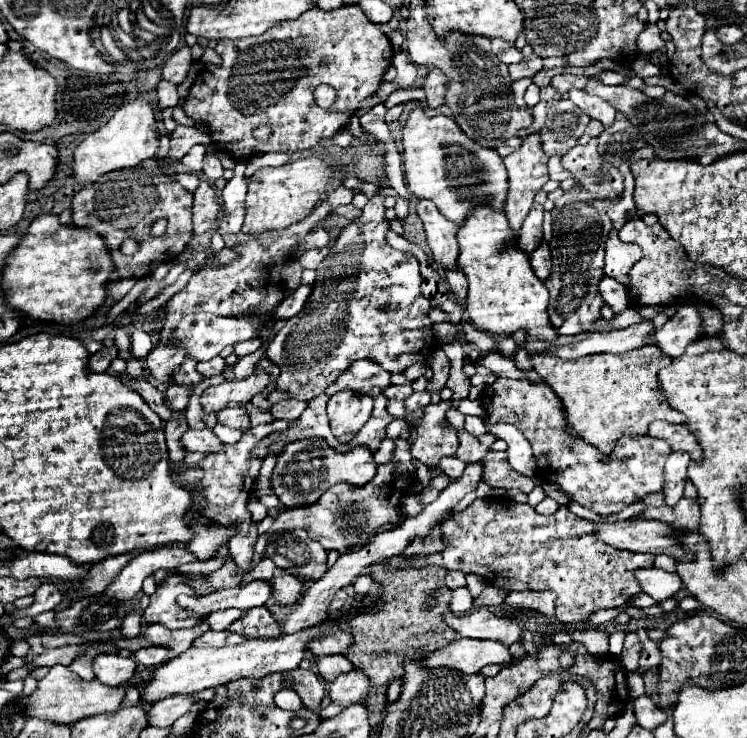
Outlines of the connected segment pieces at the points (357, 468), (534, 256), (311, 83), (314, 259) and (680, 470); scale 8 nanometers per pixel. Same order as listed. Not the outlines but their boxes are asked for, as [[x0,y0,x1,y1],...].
[[272,438,376,508],[530,242,552,280],[182,6,394,160],[298,248,328,270],[662,452,690,506]]

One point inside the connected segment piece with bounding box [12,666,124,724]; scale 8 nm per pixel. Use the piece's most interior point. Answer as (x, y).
(60, 696)

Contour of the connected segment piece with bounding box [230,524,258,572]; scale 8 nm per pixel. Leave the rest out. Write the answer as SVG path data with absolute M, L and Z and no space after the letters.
M256 524L250 526L250 532L246 536L236 536L232 542L230 542L230 554L234 556L234 562L236 562L236 568L238 572L248 572L250 570L250 562L252 562L252 548L256 544L256 538L258 538L258 532L256 532Z

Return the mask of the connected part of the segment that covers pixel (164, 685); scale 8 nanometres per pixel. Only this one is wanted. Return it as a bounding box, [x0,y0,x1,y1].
[142,626,320,704]

